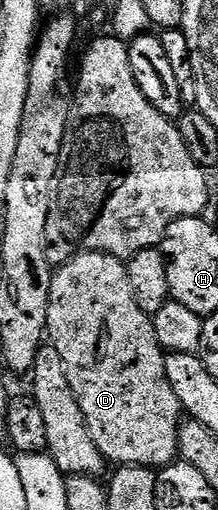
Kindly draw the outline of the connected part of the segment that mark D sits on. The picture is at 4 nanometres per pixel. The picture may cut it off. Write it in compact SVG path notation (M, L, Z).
M102 252L75 256L52 273L46 316L45 330L64 368L65 381L80 408L89 437L106 461L150 469L174 463L179 456L178 426L183 409L166 378L165 354L157 343L152 317L139 310L129 290L128 267Z

